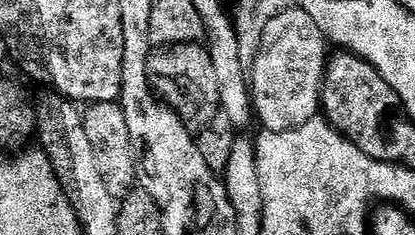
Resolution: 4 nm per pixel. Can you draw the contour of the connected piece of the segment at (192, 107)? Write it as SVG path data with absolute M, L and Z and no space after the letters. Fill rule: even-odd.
M203 43L173 44L171 48L153 51L148 58L148 81L153 92L175 110L189 130L210 126L221 111L218 77L214 62Z

